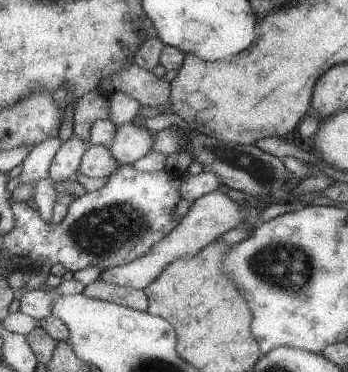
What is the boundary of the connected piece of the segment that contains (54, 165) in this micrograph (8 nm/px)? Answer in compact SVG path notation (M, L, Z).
M75 135L69 136L62 141L61 147L57 149L57 153L51 160L49 165L47 178L53 184L65 181L78 171L78 167L83 157L83 153L89 149L89 143L83 143L79 137Z

